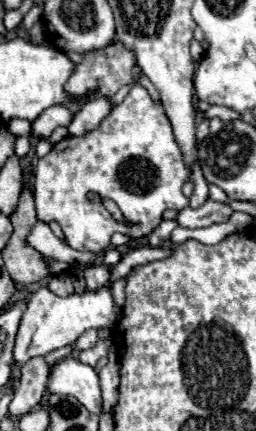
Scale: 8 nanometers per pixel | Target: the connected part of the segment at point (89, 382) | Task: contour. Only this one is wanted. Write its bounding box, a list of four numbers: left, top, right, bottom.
[48,357,102,413]

